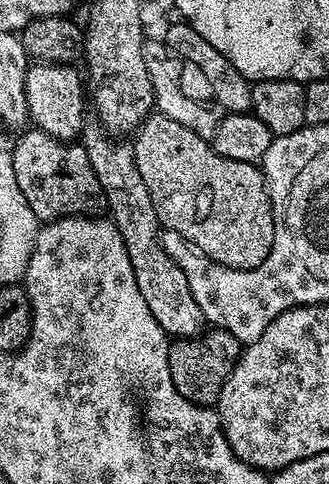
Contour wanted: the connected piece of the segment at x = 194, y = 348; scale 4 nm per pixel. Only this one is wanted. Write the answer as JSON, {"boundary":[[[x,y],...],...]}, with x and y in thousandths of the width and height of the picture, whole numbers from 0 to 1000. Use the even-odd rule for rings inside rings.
{"boundary":[[[647,678],[602,696],[526,702],[511,725],[523,798],[541,816],[553,816],[578,833],[623,841],[653,839],[733,727],[736,707],[711,700],[711,692],[699,692],[681,680]]]}

